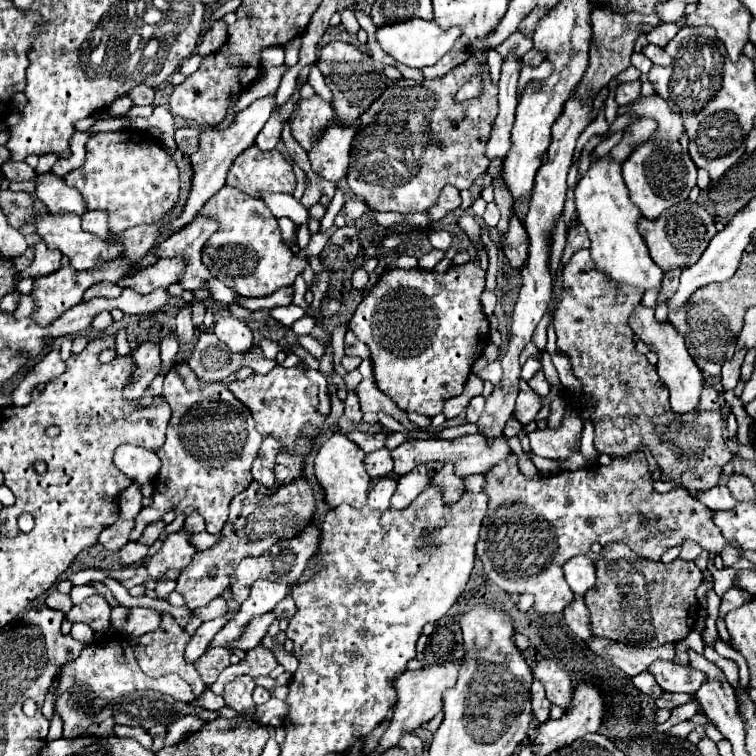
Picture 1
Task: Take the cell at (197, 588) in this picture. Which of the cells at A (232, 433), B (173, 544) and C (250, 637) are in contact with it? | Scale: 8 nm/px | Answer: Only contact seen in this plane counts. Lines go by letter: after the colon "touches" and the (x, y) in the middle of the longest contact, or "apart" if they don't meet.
A: touches (231, 502)
B: touches (189, 562)
C: apart

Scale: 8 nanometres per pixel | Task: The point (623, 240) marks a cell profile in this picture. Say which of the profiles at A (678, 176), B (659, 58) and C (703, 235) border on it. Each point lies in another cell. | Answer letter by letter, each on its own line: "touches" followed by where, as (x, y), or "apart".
A: touches (628, 190)
B: apart
C: touches (647, 246)

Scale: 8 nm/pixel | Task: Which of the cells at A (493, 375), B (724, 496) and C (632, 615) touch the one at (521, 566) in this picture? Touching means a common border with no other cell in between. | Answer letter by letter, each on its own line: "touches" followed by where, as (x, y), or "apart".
A: apart
B: touches (701, 501)
C: touches (632, 550)

